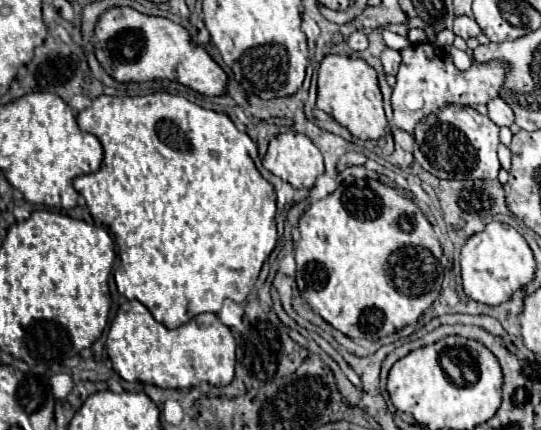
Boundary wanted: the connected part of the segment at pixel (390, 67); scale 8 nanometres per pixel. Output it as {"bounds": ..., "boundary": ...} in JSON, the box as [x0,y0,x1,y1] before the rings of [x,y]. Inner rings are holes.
{"bounds":[380,49,402,75],"boundary":[[[384,49],[380,59],[382,59],[384,73],[386,73],[386,75],[396,75],[396,71],[398,71],[398,67],[400,67],[400,61],[402,61],[400,53],[394,51],[394,49]]]}

